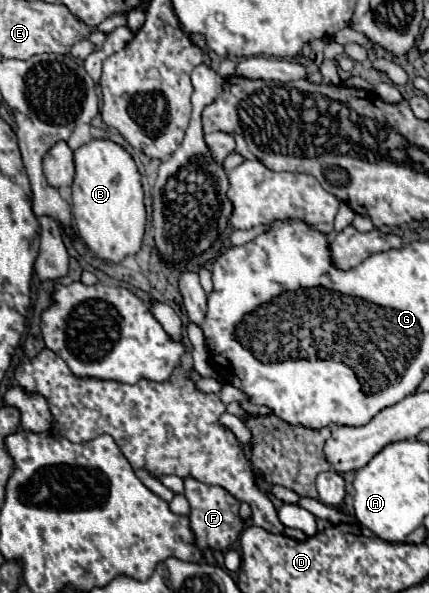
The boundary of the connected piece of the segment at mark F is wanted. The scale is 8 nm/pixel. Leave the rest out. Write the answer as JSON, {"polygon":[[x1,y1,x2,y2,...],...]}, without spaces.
{"polygon":[[191,477,185,479,185,497,191,505,189,525,195,537,195,547,199,547,201,551,215,549,225,553,237,541,241,529,245,527,245,523,239,519,239,501,231,497,231,493,227,493,223,487,205,485]]}

